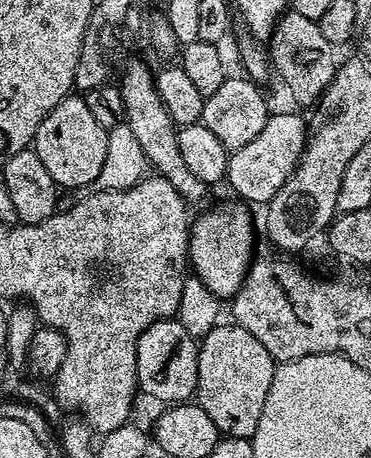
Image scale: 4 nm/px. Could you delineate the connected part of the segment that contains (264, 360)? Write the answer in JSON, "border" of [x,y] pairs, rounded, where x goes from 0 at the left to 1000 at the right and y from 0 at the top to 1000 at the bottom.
{"border":[[[590,703],[580,716],[544,734],[536,751],[536,788],[531,790],[531,843],[523,871],[574,913],[574,930],[601,952],[636,952],[674,961],[677,950],[693,939],[693,921],[704,913],[704,895],[714,895],[714,869],[725,860],[725,843],[736,843],[736,817],[747,788],[730,779],[725,764],[671,729],[644,707],[631,703]]]}

